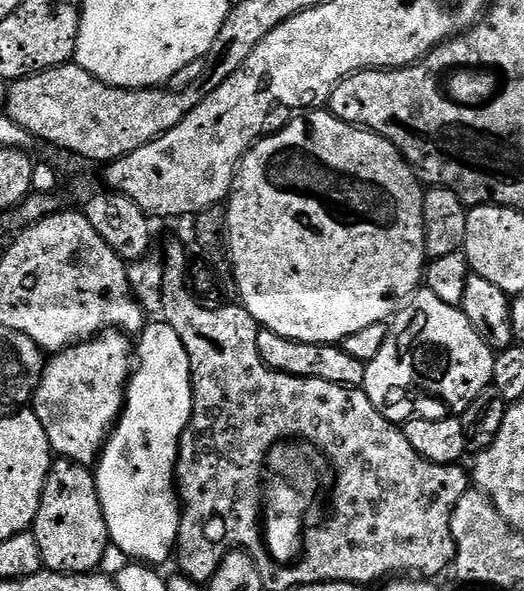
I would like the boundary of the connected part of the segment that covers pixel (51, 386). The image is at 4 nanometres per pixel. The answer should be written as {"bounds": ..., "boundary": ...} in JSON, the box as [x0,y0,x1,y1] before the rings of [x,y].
{"bounds":[34,329,134,467],"boundary":[[[105,329],[91,341],[73,345],[63,353],[47,358],[42,369],[40,386],[36,389],[34,412],[38,415],[38,423],[46,427],[46,439],[50,439],[50,447],[57,458],[89,467],[95,466],[100,460],[108,438],[112,436],[112,430],[124,411],[128,379],[134,368],[134,345],[128,341],[131,341],[129,334],[121,333],[118,329]]]}

